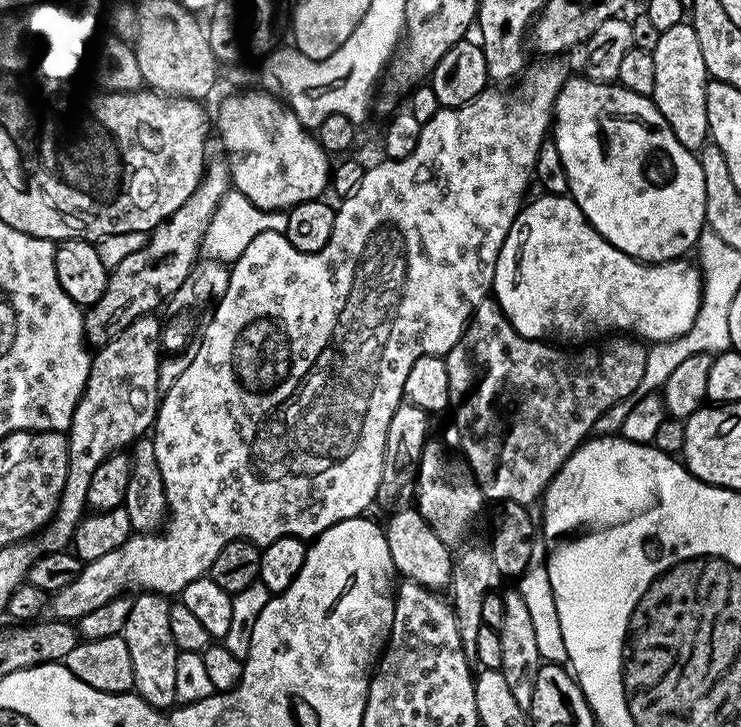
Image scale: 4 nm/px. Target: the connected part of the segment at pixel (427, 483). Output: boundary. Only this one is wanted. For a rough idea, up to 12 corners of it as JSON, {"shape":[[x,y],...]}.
{"shape":[[455,423],[422,446],[414,506],[449,546],[486,507]]}

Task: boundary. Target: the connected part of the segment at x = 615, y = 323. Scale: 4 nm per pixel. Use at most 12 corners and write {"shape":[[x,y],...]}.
{"shape":[[540,194],[502,242],[494,299],[527,340],[673,340],[702,277],[606,242]]}

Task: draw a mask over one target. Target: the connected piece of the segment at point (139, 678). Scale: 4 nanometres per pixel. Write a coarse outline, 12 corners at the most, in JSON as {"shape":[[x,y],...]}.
{"shape":[[132,600],[122,633],[134,691],[150,706],[177,703],[180,656],[170,600]]}

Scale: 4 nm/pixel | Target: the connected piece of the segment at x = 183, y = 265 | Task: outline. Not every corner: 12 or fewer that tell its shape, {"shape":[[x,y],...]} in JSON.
{"shape":[[227,163],[109,271],[87,305],[98,350],[186,282],[229,190]]}

